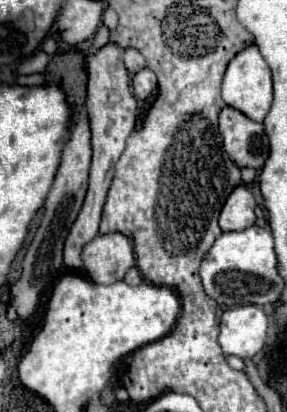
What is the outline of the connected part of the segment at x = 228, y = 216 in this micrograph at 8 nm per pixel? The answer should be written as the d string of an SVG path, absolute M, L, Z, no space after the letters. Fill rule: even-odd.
M246 186L234 188L228 196L222 212L220 212L220 228L222 232L238 232L254 226L256 222L256 200ZM244 190L244 192L242 192Z

